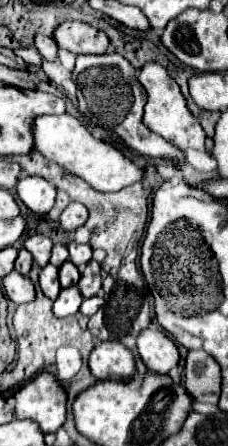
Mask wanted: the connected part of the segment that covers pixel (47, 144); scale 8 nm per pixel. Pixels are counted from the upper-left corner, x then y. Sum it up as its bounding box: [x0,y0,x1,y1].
[34,116,144,192]

